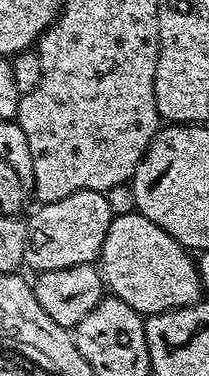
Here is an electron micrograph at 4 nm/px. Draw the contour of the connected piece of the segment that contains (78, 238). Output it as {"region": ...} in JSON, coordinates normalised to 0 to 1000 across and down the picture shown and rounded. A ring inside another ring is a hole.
{"region":[[[378,508],[359,519],[321,519],[321,529],[196,545],[182,559],[129,588],[124,707],[144,705],[158,721],[220,726],[301,710],[435,705],[478,686],[483,660],[545,580],[531,551],[512,551],[498,513]]]}

